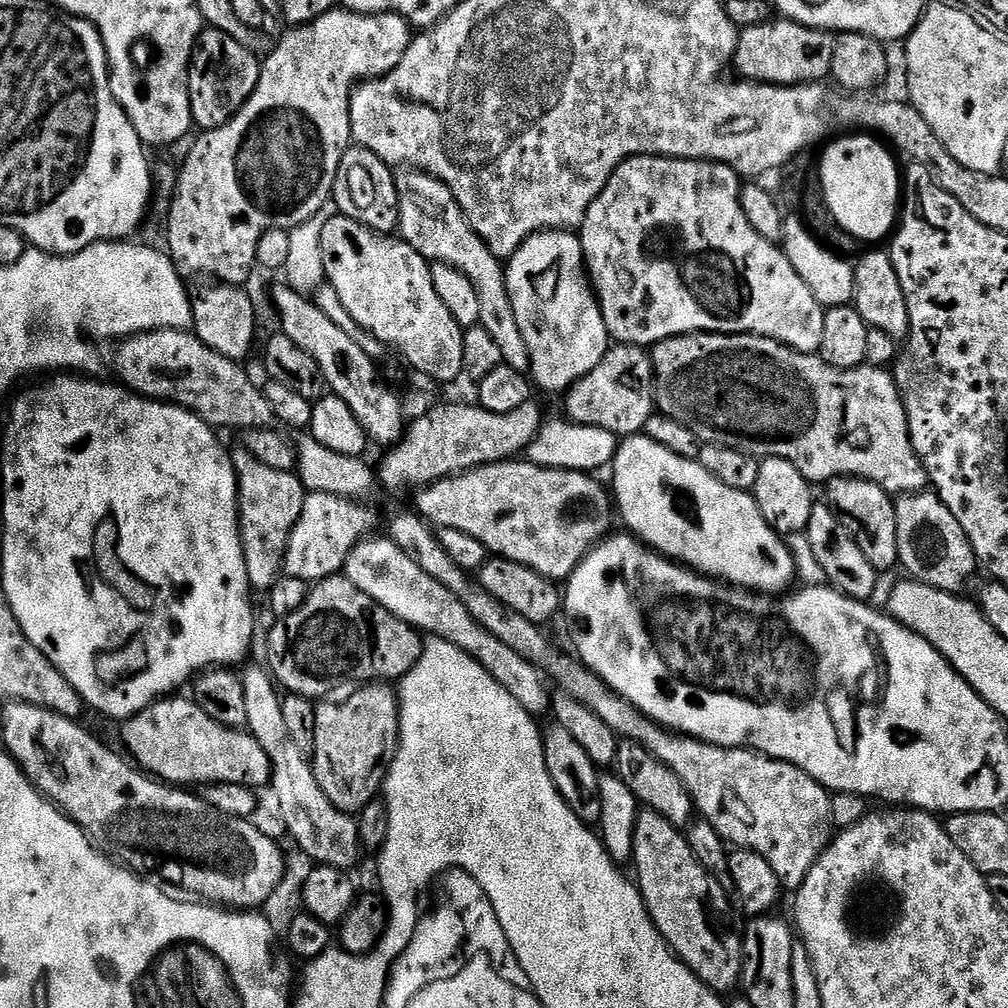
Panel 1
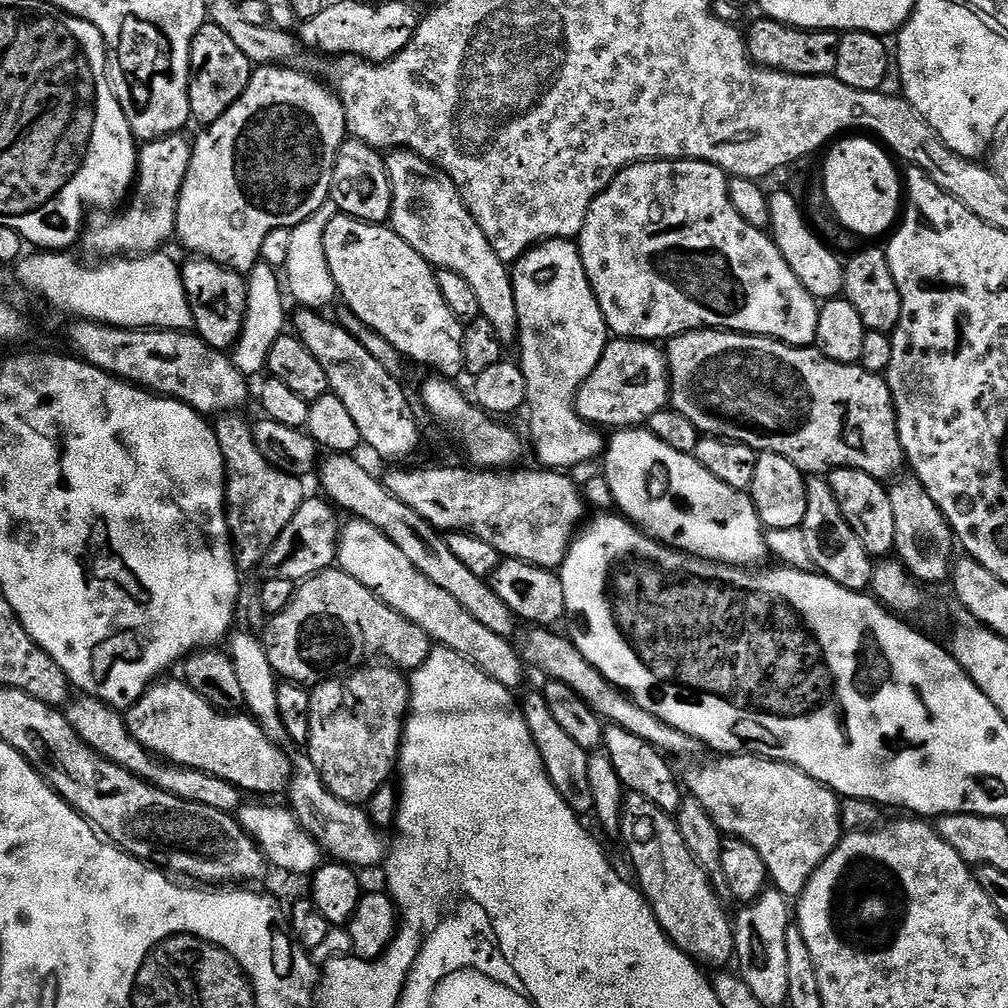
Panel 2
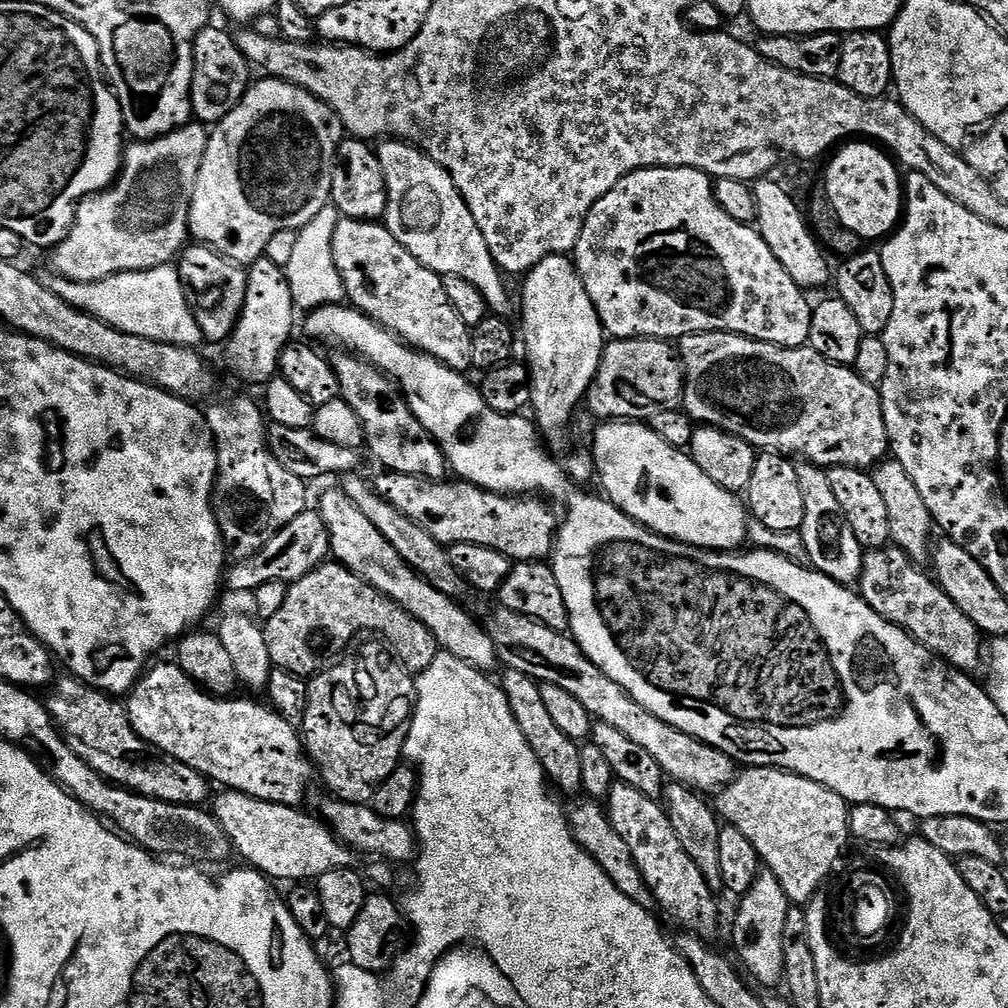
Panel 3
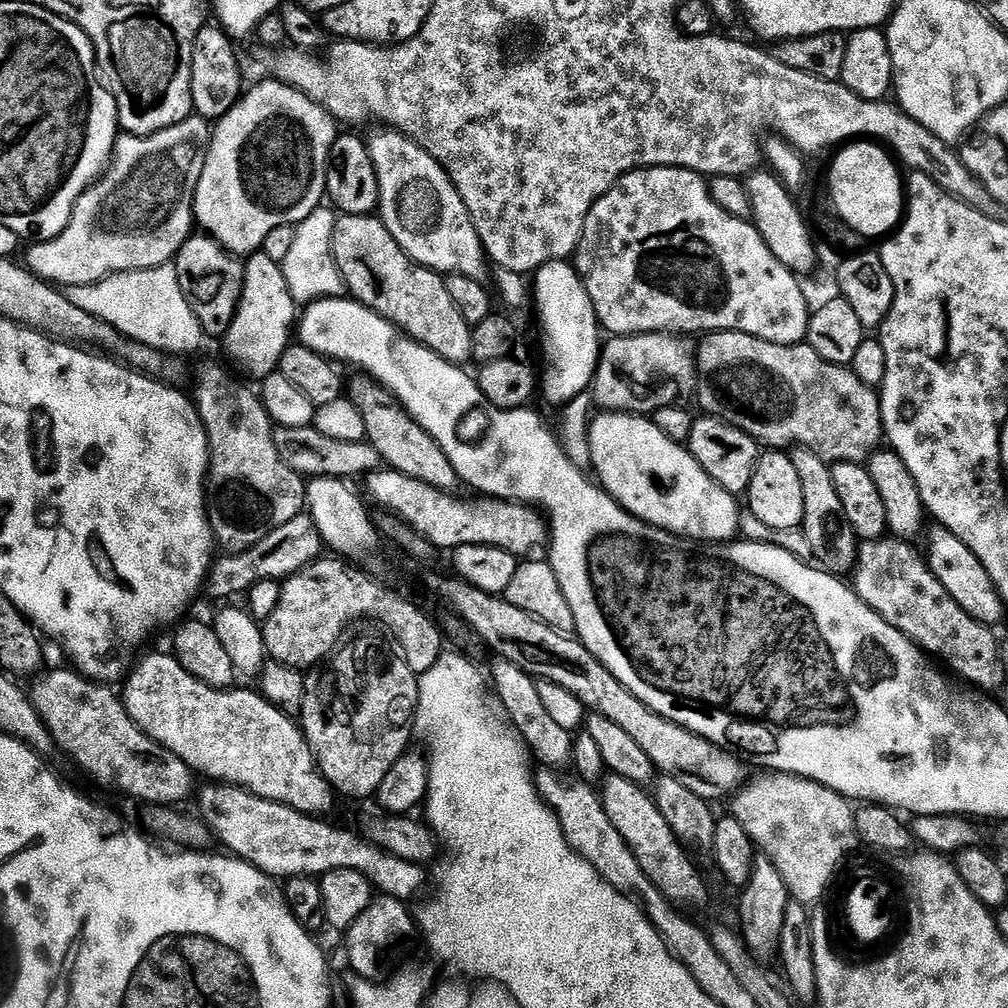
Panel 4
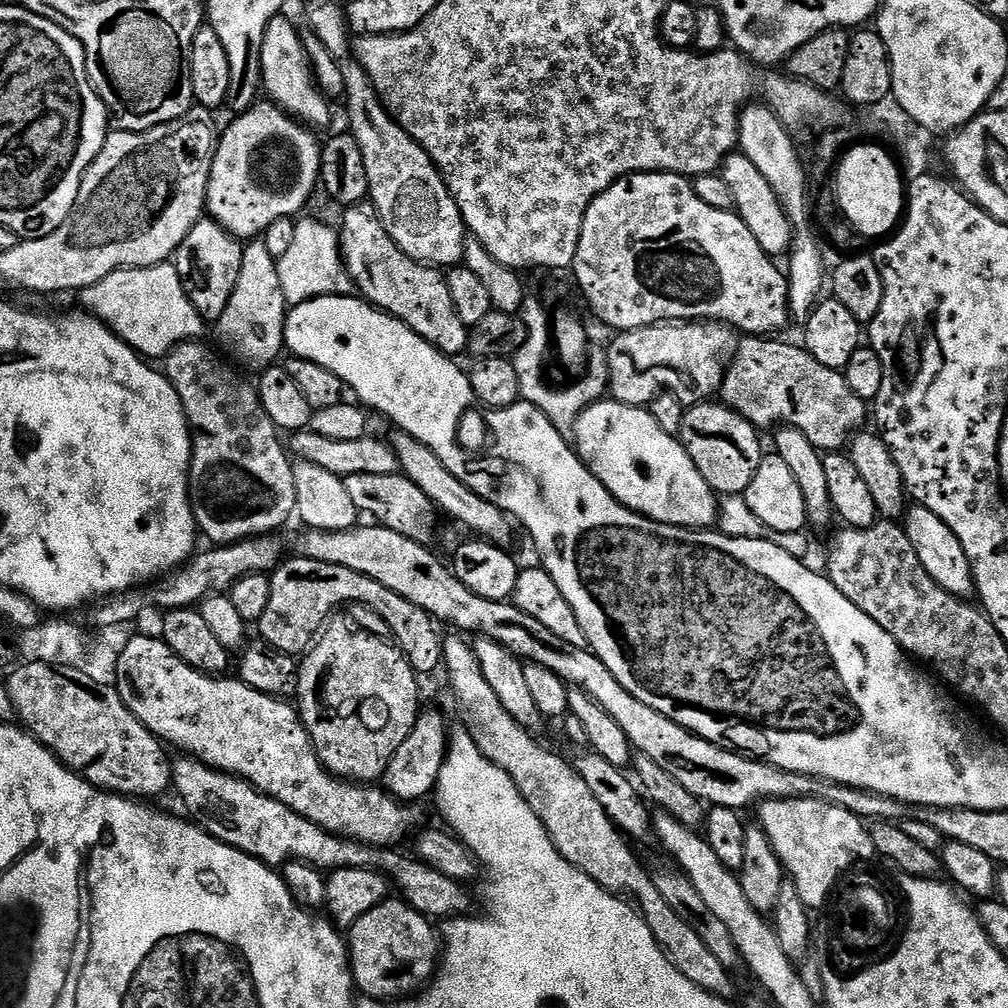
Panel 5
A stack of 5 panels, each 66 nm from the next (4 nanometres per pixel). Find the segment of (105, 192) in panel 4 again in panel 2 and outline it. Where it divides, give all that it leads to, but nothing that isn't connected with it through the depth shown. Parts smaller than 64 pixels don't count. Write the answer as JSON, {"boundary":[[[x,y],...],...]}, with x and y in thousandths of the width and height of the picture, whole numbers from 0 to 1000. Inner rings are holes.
{"boundary":[[[183,133],[162,135],[160,139],[148,139],[138,148],[135,165],[135,181],[125,201],[108,218],[86,227],[81,234],[83,250],[95,256],[134,256],[155,252],[168,237],[175,233],[177,196],[181,192],[181,181],[185,181],[185,169],[188,169],[190,143]]]}

